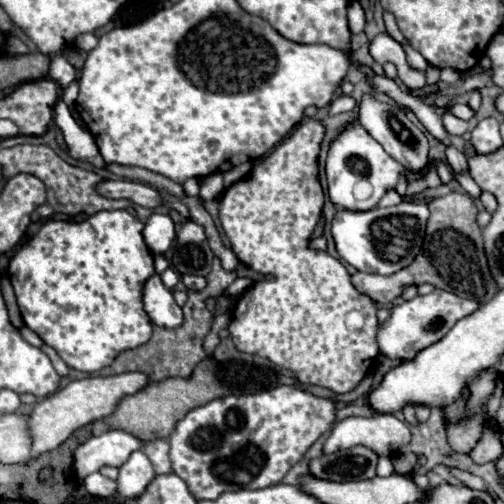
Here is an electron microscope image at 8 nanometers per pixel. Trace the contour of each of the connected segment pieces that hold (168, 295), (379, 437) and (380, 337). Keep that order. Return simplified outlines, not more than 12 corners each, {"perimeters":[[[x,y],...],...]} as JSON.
{"perimeters":[[[160,276],[144,286],[150,320],[166,330],[184,324],[182,308]],[[392,414],[336,422],[322,452],[362,444],[386,456],[410,430]],[[434,290],[390,308],[378,352],[414,360],[478,302]]]}

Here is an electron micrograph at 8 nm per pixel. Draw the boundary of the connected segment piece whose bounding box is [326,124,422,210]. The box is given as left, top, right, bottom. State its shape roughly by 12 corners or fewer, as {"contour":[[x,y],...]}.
{"contour":[[348,124],[326,160],[338,208],[370,210],[402,168],[360,124]]}

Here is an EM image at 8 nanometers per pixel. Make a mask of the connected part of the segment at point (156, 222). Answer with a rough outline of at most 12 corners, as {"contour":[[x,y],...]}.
{"contour":[[152,214],[144,226],[146,246],[164,254],[176,236],[170,214]]}

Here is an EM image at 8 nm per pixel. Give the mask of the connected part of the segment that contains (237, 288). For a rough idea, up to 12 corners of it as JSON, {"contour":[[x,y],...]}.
{"contour":[[248,278],[234,280],[222,294],[242,294],[254,282]]}

